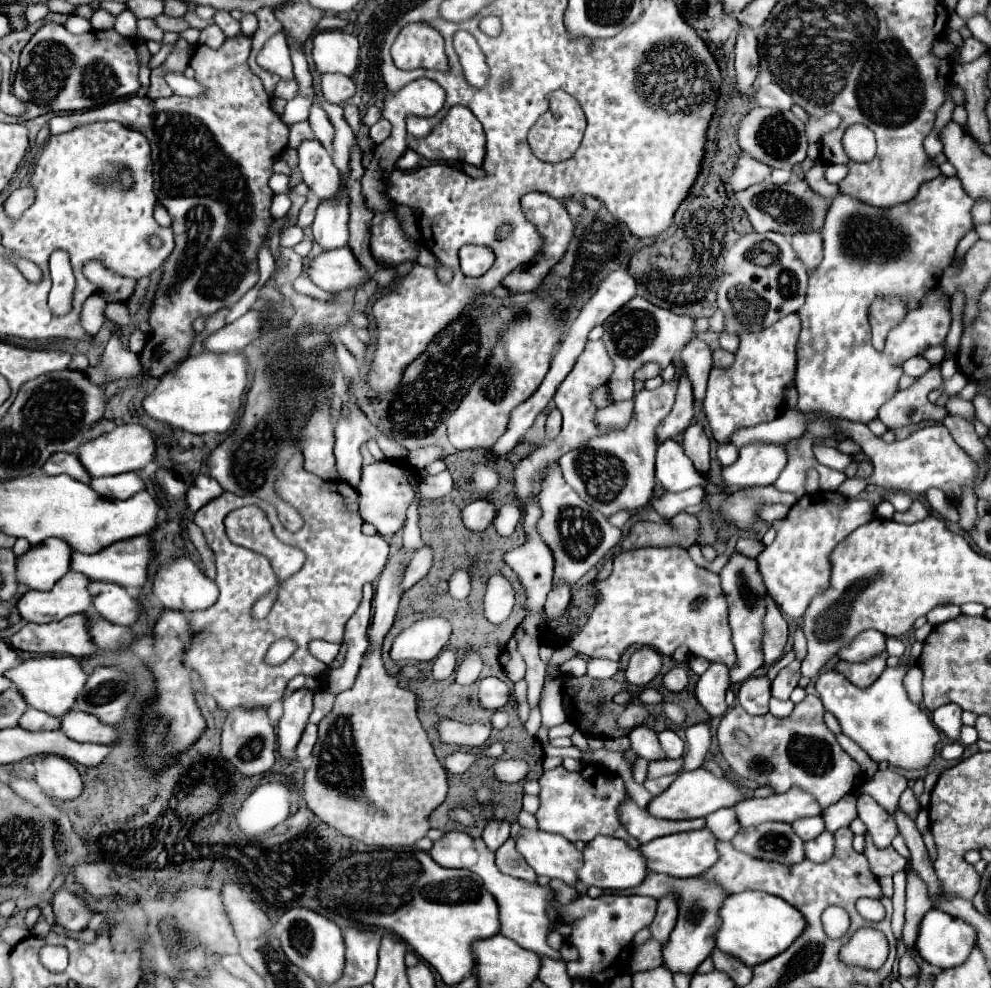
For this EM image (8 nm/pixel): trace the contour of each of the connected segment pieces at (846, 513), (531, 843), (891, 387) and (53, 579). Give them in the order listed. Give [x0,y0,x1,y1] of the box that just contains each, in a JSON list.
[[757,491,877,617],[515,829,581,885],[795,175,975,423],[17,539,73,591]]

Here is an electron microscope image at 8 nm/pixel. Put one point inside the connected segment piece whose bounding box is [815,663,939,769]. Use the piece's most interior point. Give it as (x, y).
(888, 727)

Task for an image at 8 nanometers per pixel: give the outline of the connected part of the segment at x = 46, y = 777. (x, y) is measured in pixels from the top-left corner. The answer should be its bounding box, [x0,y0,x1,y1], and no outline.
[33,755,83,799]

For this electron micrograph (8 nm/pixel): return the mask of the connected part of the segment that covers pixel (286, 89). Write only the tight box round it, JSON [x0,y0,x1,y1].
[273,79,297,99]

